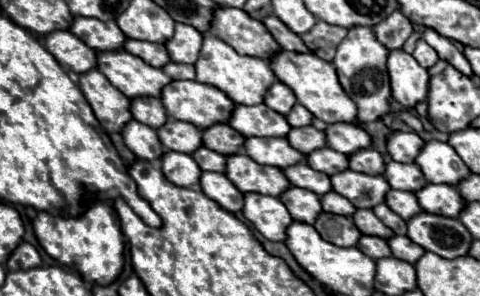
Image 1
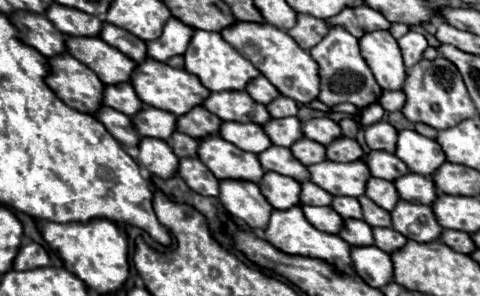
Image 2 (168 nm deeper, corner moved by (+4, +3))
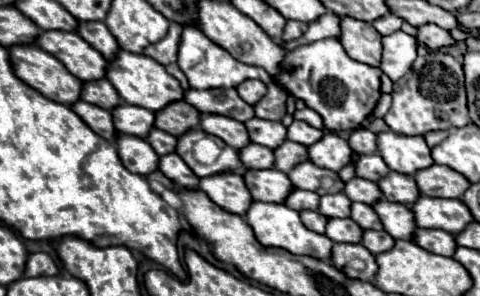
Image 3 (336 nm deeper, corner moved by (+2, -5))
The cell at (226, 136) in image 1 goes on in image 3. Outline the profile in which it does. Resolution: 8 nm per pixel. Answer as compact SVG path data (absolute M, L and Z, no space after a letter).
M180 100L178 104L170 104L170 108L164 108L162 112L156 112L156 128L176 138L198 126L200 126L200 112L184 100Z

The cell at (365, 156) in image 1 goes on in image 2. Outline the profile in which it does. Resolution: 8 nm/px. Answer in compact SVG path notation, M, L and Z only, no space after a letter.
M336 138L332 144L326 146L326 156L332 162L354 162L364 156L360 144L350 138Z

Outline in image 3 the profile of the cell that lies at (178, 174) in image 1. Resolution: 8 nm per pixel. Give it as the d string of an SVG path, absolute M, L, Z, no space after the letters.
M118 134L116 148L118 148L118 154L122 156L122 164L130 172L140 174L140 176L148 176L158 170L160 156L154 152L154 148L146 140L136 138L136 136Z

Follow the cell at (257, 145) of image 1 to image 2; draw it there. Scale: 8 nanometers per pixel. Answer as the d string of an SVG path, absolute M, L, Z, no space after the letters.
M222 122L220 124L220 136L228 142L232 142L234 146L238 146L240 150L246 152L254 152L260 154L262 150L266 150L272 142L270 138L264 134L264 130L258 124L240 124L240 122Z

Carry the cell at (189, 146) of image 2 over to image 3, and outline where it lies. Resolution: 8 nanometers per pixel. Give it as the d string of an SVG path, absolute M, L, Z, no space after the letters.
M154 128L154 132L150 132L150 136L146 138L146 142L152 144L152 148L160 154L160 156L166 156L166 154L174 154L176 152L176 144L178 144L178 138L168 134L168 132L162 132L158 128Z

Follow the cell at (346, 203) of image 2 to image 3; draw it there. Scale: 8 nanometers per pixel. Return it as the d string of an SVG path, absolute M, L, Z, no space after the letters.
M334 194L334 196L322 196L318 212L328 218L350 218L350 198L346 194Z

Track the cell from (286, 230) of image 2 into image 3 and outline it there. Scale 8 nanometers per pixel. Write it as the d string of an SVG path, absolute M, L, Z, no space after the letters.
M252 202L248 214L246 214L246 222L252 226L258 242L262 246L274 246L274 248L284 248L296 256L312 256L318 260L330 260L332 258L332 246L334 242L324 236L324 234L316 234L310 232L302 220L300 214L292 208L288 208L286 204L264 204L264 202Z

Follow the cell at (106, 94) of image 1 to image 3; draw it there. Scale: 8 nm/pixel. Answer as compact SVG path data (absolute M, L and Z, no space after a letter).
M10 48L10 56L14 56L14 68L18 68L18 76L26 80L34 90L42 92L42 96L60 102L64 106L72 106L80 102L82 96L82 80L66 70L66 66L52 54L38 48Z

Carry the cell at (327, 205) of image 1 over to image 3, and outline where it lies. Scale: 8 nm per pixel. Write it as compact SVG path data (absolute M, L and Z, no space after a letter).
M294 190L286 202L284 202L288 208L292 210L318 210L320 206L320 196L316 192L306 192L306 190Z

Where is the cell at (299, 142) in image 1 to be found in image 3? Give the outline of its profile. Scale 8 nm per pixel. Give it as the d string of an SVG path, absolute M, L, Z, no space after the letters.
M254 118L246 122L246 128L250 132L250 140L256 144L262 144L266 148L278 148L286 140L286 126L282 122L262 120Z

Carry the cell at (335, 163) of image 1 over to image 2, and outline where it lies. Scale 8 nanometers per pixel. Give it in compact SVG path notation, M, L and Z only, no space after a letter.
M300 138L296 140L292 146L290 146L290 152L296 160L300 160L304 166L310 166L310 164L316 164L316 162L322 162L326 160L326 150L322 144L314 142L314 140L308 140L308 138Z

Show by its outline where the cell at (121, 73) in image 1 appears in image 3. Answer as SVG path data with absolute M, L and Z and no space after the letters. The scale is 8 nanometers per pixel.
M46 30L42 32L42 44L38 46L52 56L58 56L68 72L78 76L82 82L106 78L108 60L104 60L104 56L78 34Z

